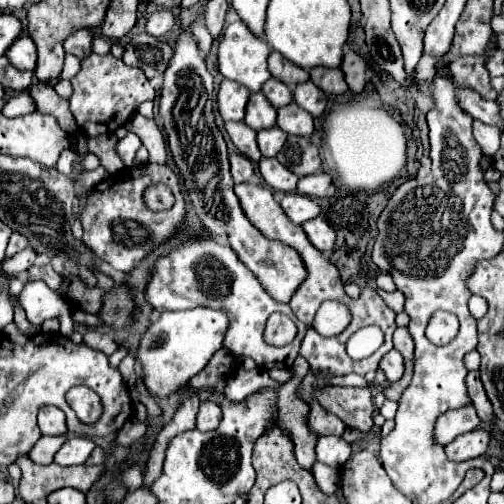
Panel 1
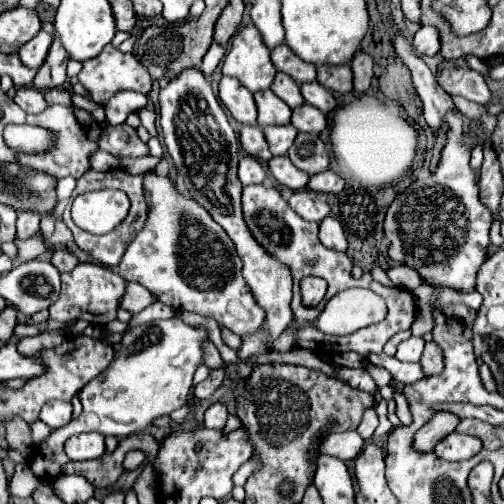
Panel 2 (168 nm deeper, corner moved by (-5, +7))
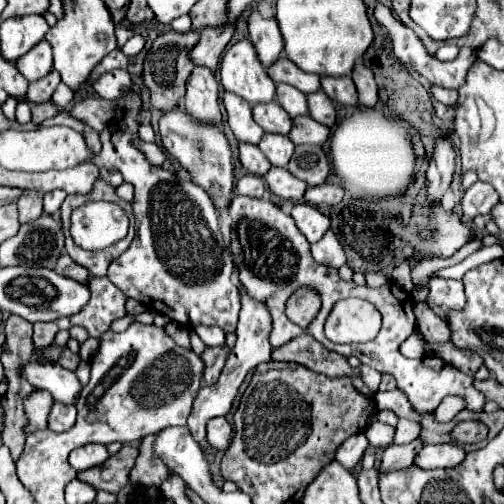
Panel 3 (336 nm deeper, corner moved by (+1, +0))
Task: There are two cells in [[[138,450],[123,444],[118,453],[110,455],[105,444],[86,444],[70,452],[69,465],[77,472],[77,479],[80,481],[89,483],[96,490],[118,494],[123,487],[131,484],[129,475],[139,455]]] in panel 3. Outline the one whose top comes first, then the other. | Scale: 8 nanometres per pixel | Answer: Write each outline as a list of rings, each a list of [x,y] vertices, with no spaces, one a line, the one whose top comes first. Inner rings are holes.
[[[86,444],[72,450],[69,455],[69,465],[75,472],[87,471],[101,465],[110,457],[105,444]]]
[[[123,444],[118,453],[110,455],[101,465],[77,472],[77,479],[89,483],[96,490],[118,494],[131,484],[129,475],[139,455],[138,450]]]

